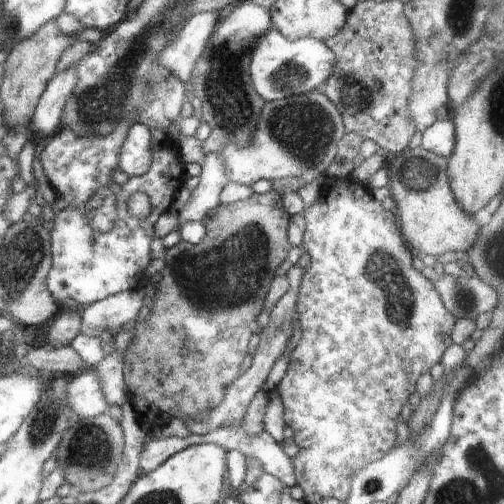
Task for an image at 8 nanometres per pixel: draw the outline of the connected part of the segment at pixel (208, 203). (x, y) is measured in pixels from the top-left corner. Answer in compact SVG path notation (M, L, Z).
M214 153L203 157L202 173L198 186L191 191L190 199L177 211L177 224L180 228L188 222L202 222L208 217L210 210L215 210L220 204L220 194L228 184L224 171L224 162Z

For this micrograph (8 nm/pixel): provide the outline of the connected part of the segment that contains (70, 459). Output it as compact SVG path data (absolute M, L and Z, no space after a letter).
M108 412L98 414L94 417L80 418L76 424L72 424L63 435L57 447L56 458L59 468L63 470L65 480L63 484L70 483L76 491L96 491L105 488L115 476L118 464L122 459L125 441L120 420L115 420Z

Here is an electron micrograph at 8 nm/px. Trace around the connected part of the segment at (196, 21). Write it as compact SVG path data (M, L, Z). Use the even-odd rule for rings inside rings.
M219 12L192 15L187 21L182 22L176 36L172 35L168 50L162 54L162 62L166 64L168 60L166 68L170 68L182 82L190 78L194 64L206 47L206 40L212 35L219 20Z

